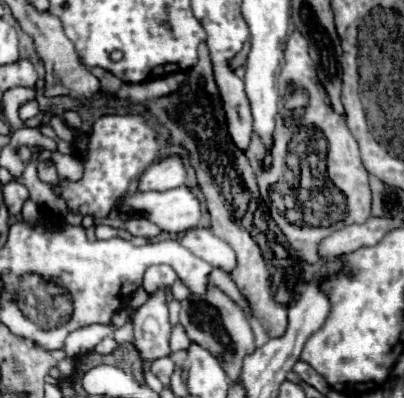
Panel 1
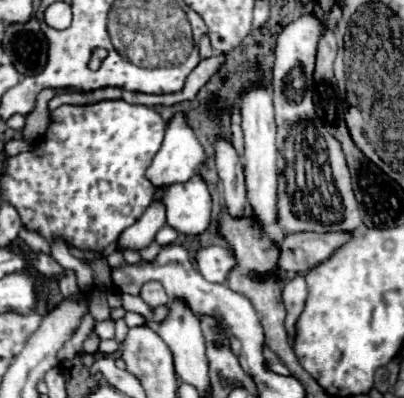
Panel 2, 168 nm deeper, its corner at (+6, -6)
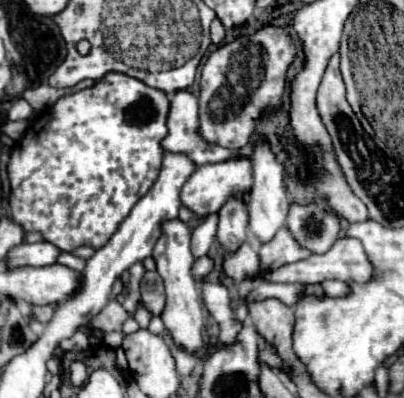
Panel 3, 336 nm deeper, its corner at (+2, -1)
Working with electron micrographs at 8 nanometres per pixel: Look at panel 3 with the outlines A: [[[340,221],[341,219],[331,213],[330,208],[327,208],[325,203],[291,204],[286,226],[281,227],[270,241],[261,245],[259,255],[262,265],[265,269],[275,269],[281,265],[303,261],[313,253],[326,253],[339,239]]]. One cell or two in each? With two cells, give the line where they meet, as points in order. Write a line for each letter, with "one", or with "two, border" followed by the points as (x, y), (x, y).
A: two, border (286, 226), (289, 232), (304, 247), (313, 252)

